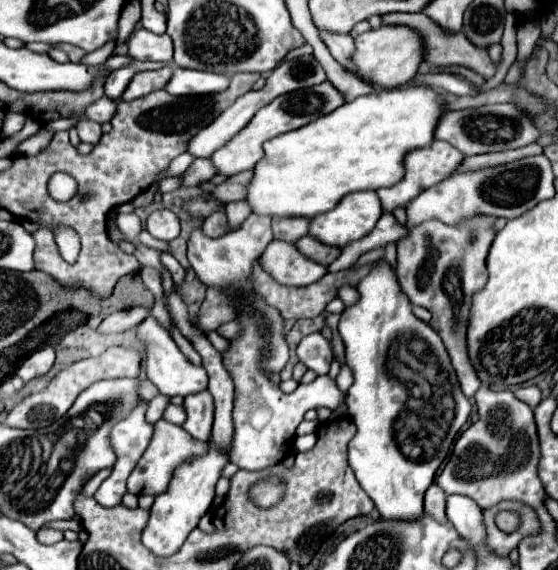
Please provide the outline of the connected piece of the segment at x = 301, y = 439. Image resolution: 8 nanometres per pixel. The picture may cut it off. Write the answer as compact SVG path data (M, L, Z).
M312 432L312 434L306 434L306 436L298 436L294 448L296 448L296 452L306 452L306 450L310 450L314 444L316 444L316 434Z

